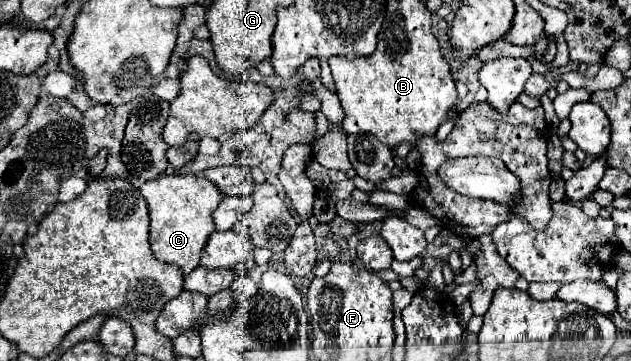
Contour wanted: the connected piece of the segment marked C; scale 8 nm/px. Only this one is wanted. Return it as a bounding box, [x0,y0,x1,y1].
[139,173,221,275]

